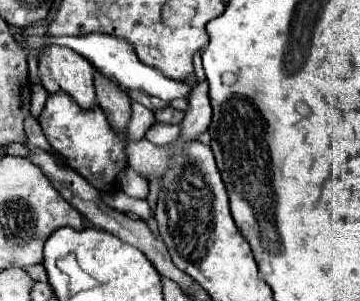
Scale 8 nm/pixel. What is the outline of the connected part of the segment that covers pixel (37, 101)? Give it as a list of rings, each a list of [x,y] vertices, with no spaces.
[[[32,85],[32,117],[34,119],[40,117],[44,105],[46,105],[46,99],[48,99],[46,89],[42,85]]]

